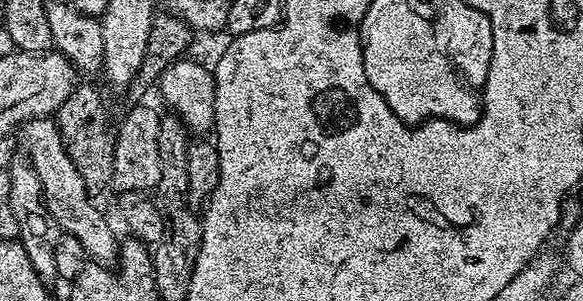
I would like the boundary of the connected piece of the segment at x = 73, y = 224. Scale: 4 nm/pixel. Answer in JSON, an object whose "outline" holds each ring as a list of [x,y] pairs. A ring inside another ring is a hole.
{"outline":[[[54,118],[29,119],[22,124],[18,135],[23,142],[22,154],[30,159],[37,173],[37,181],[41,181],[43,200],[53,221],[57,221],[60,232],[77,237],[77,241],[81,241],[81,246],[85,249],[88,260],[100,265],[106,264],[107,258],[110,255],[112,258],[118,252],[120,240],[115,240],[115,231],[111,228],[110,221],[91,204],[92,192],[87,190],[85,181],[81,181],[77,165],[69,161],[69,153],[61,141],[61,133]]]}

